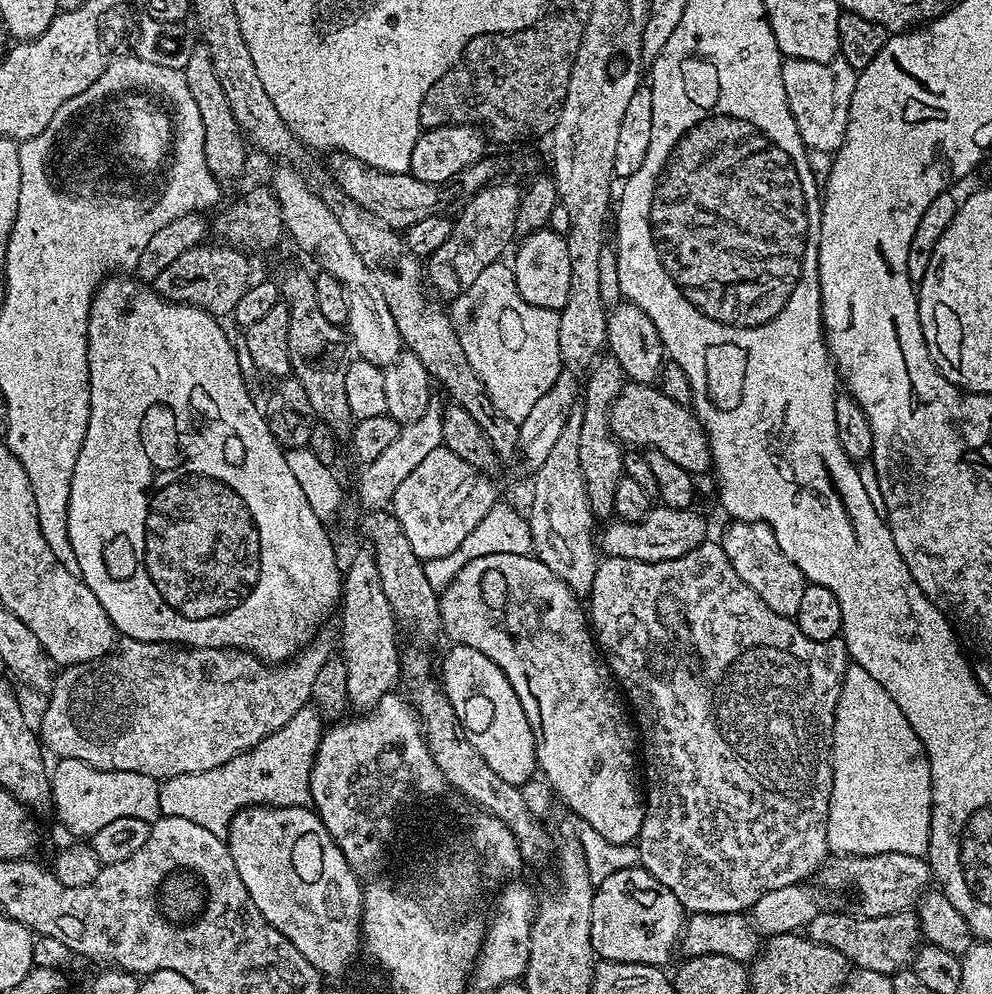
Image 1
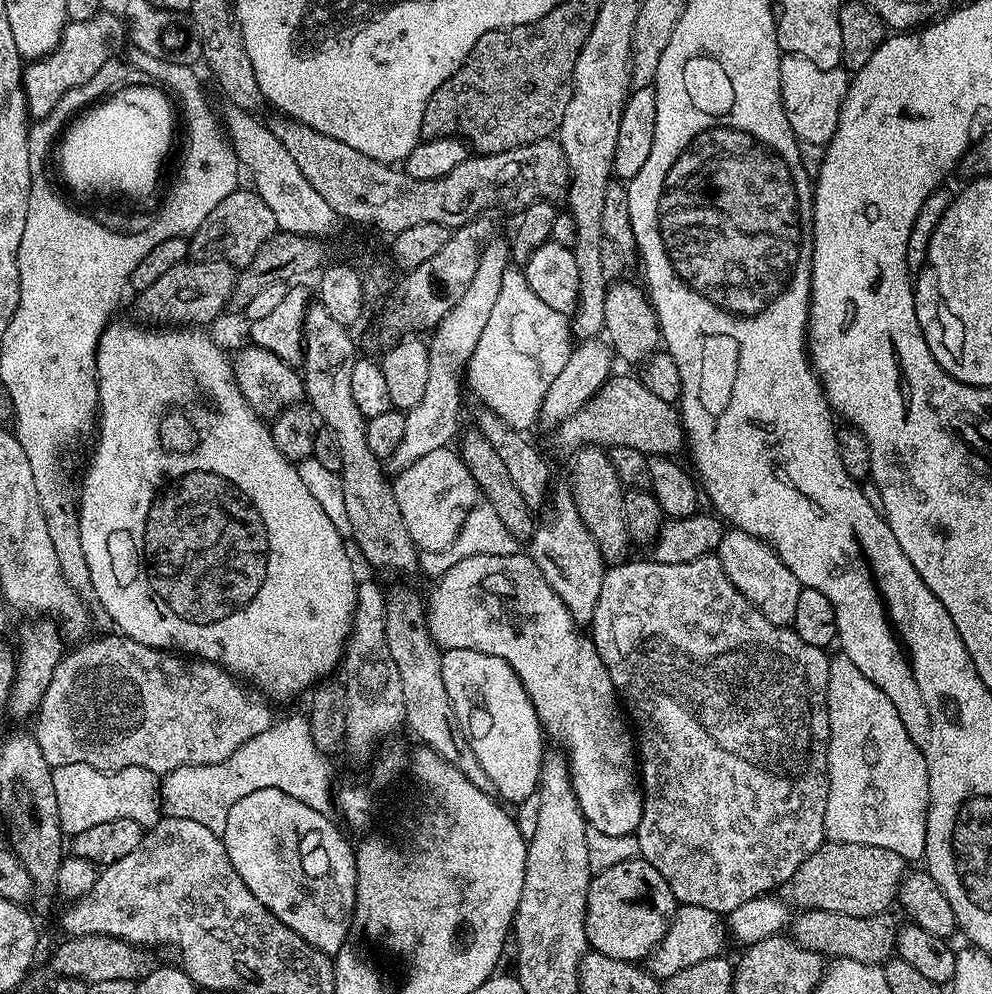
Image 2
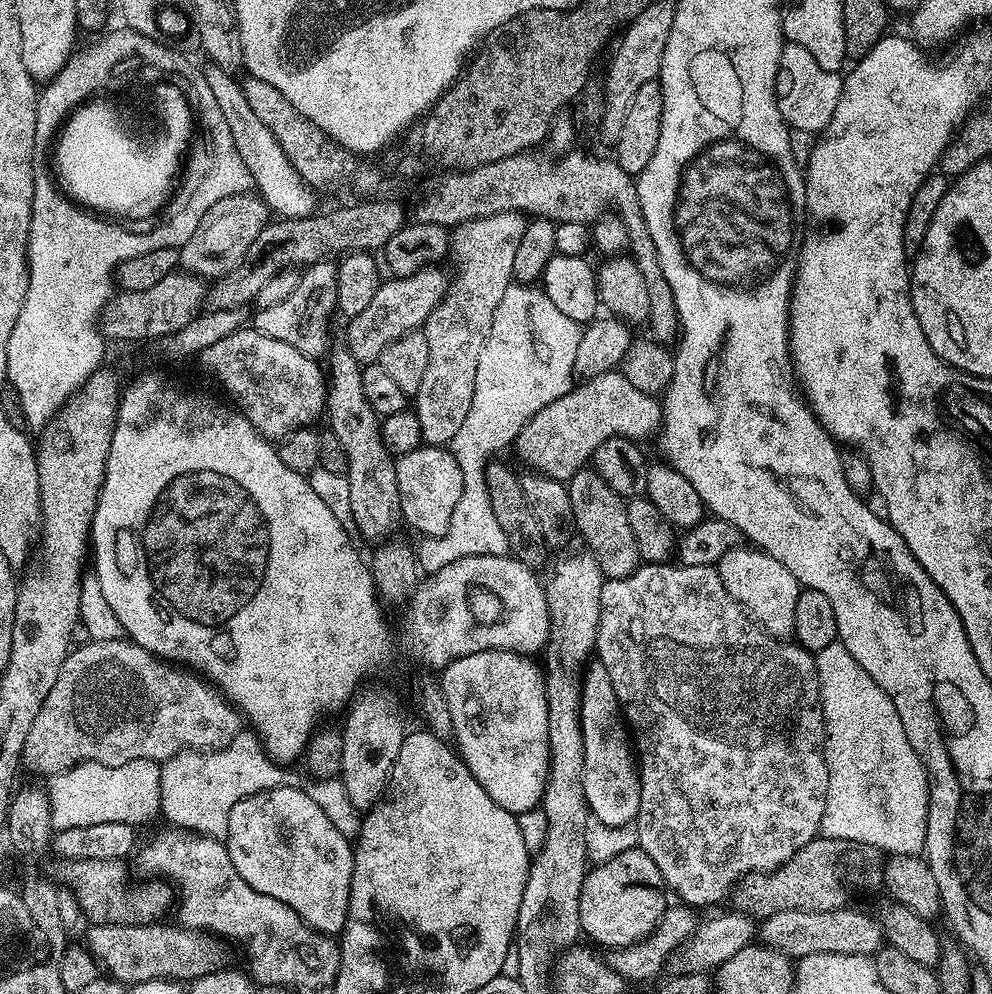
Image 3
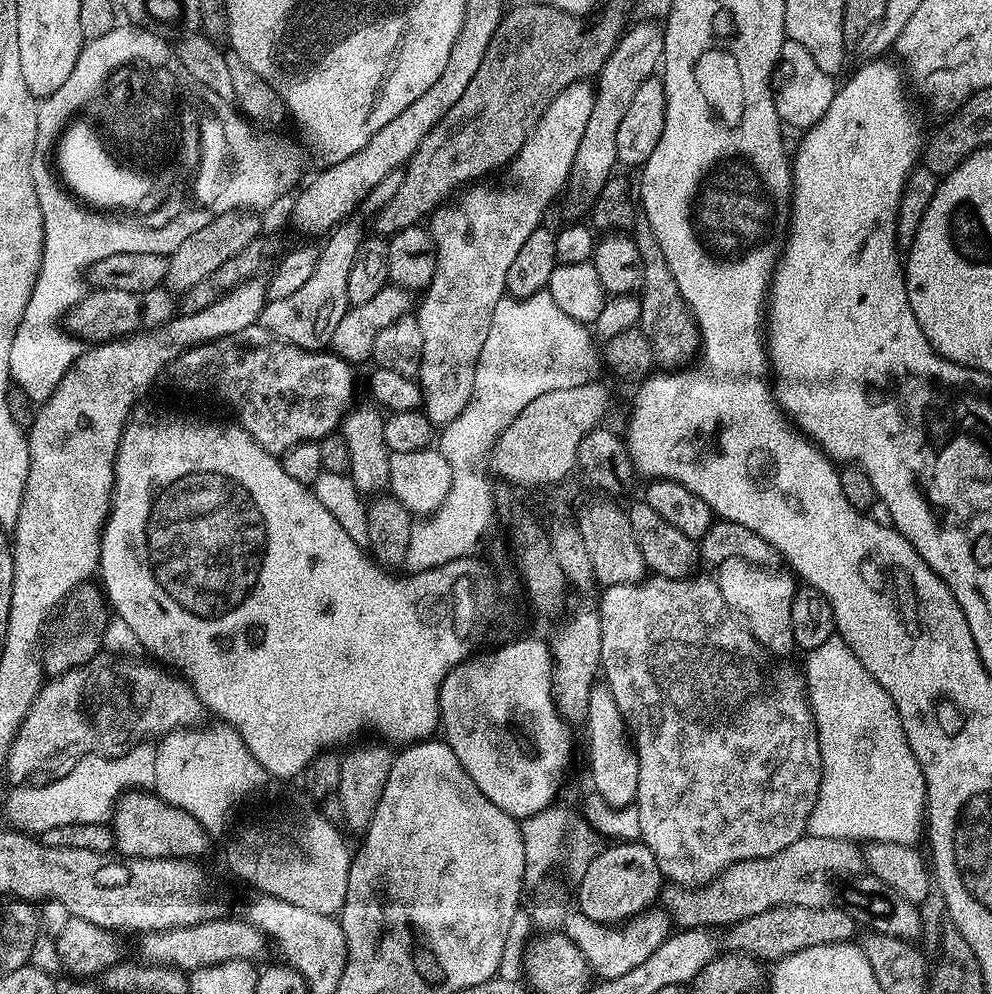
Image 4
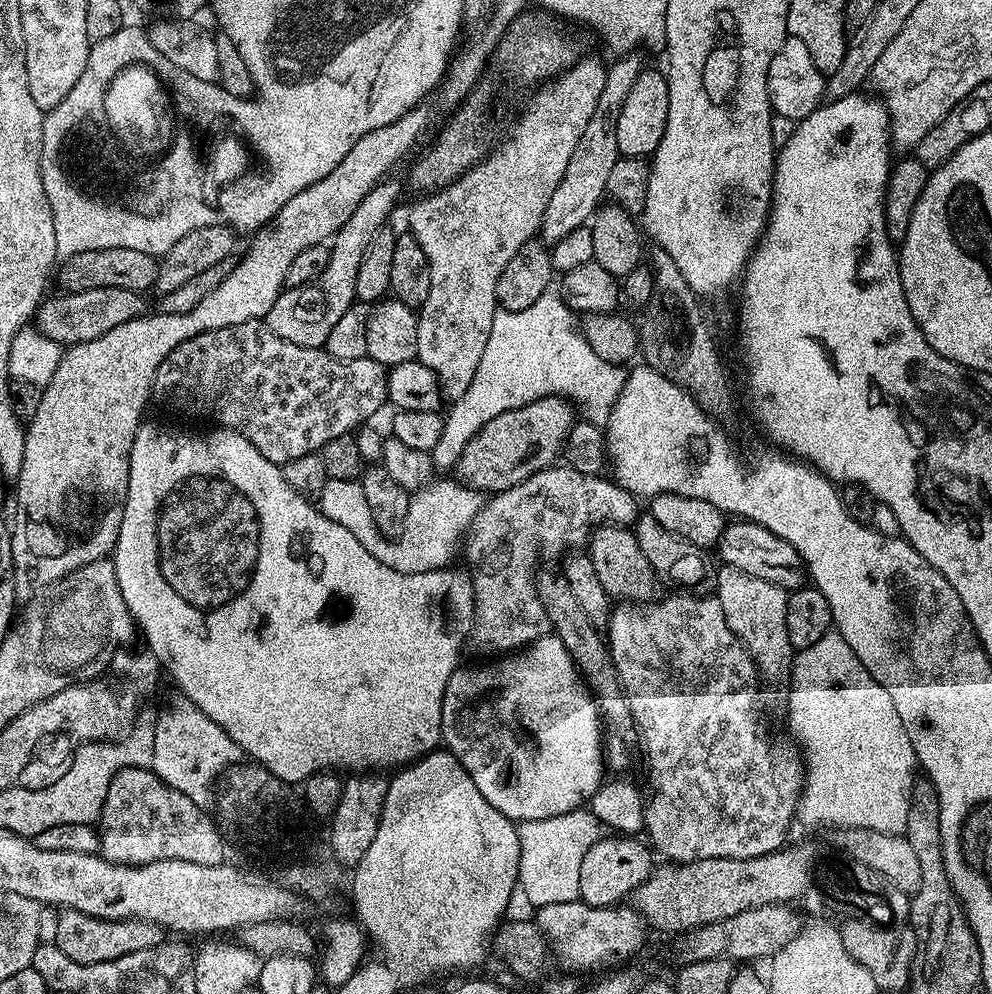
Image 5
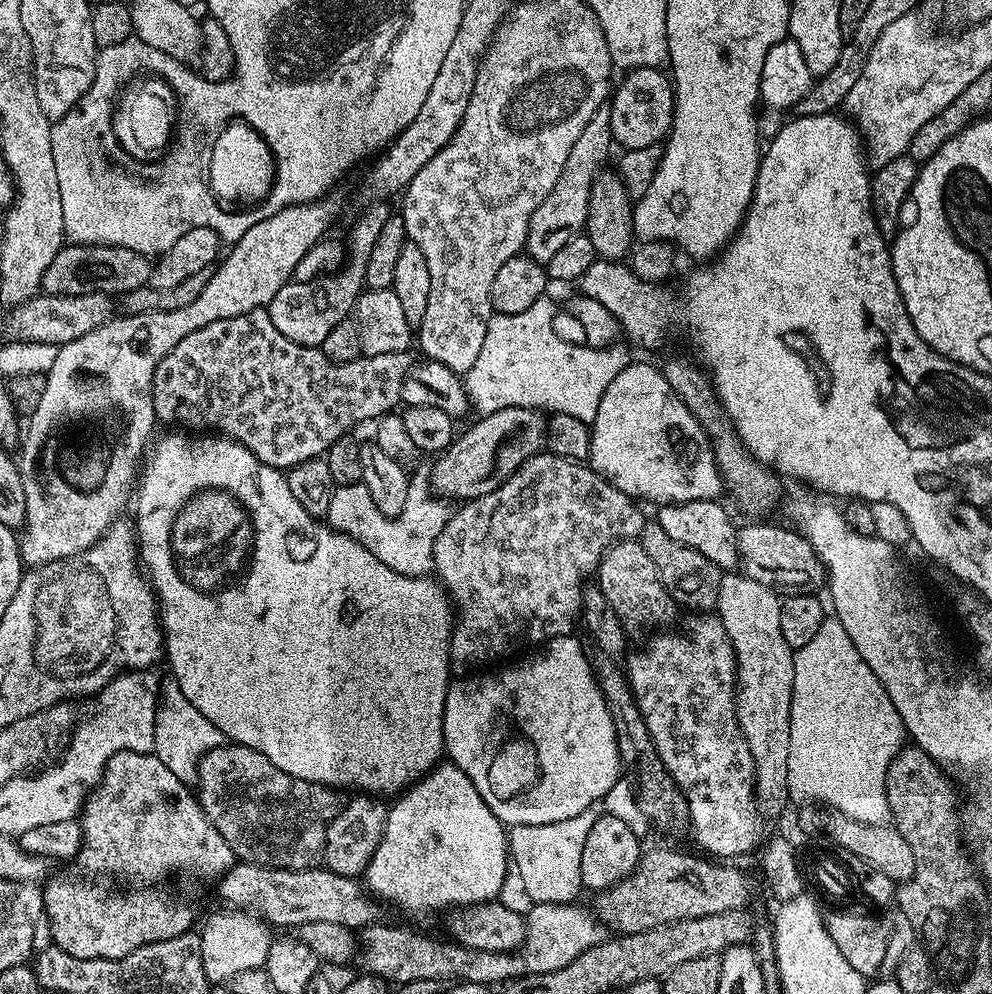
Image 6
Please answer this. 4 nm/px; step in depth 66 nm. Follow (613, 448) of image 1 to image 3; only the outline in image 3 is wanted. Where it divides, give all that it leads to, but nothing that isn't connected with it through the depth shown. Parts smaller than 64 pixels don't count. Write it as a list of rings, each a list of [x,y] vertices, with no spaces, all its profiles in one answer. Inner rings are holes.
[[[591,466],[579,468],[566,481],[572,507],[572,523],[575,531],[580,531],[584,539],[583,547],[593,556],[603,577],[613,580],[629,576],[635,568],[640,567],[640,551],[638,542],[634,542],[634,534],[630,530],[630,522],[626,519],[626,500],[619,496]]]

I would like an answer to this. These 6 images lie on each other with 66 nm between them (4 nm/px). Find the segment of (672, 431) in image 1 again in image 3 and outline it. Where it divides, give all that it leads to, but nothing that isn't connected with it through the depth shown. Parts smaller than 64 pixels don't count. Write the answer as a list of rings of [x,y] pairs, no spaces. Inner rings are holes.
[[[613,370],[610,372],[603,372],[602,374],[598,374],[597,376],[589,376],[583,382],[577,383],[575,386],[572,386],[568,389],[566,394],[562,394],[557,400],[554,402],[550,402],[546,406],[542,406],[542,410],[538,410],[536,414],[532,418],[526,421],[526,423],[522,426],[522,430],[516,435],[516,439],[514,441],[514,449],[516,448],[516,452],[520,455],[520,460],[527,466],[531,471],[541,472],[544,476],[549,476],[550,478],[554,478],[555,480],[568,481],[572,475],[579,468],[585,467],[591,461],[592,455],[594,454],[594,450],[598,448],[606,440],[606,438],[614,438],[615,436],[624,436],[627,440],[635,440],[637,442],[644,442],[644,439],[647,436],[655,437],[657,433],[660,431],[660,425],[662,423],[662,404],[659,399],[655,396],[651,396],[650,394],[642,394],[642,390],[637,390],[634,385],[630,382],[630,378],[626,378],[623,374],[623,371]]]

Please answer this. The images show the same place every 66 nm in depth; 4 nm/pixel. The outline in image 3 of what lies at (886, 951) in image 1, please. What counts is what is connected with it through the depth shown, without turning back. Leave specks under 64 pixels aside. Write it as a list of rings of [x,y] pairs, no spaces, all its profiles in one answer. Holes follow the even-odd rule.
[[[856,906],[835,908],[819,912],[818,910],[782,910],[763,917],[758,928],[758,936],[770,948],[777,948],[779,952],[793,958],[809,956],[810,954],[858,954],[859,956],[872,956],[880,951],[885,943],[884,931],[880,929],[875,915],[859,912]]]

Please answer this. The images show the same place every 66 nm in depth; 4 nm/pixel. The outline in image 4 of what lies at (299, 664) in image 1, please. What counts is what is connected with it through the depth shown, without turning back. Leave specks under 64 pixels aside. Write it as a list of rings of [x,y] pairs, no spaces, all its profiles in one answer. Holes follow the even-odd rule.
[[[97,654],[93,660],[49,679],[14,738],[12,751],[8,753],[6,775],[12,780],[28,780],[35,772],[52,772],[55,768],[67,770],[86,755],[122,756],[136,744],[155,741],[177,728],[191,728],[203,721],[200,719],[206,715],[206,709],[187,680],[159,663],[143,664],[136,659],[140,658],[129,658],[124,654]]]

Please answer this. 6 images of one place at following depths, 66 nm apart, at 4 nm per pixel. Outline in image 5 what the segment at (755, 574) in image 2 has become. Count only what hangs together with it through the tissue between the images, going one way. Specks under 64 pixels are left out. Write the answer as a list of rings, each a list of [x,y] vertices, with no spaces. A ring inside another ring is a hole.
[[[724,564],[714,572],[714,594],[726,614],[730,630],[746,646],[756,663],[756,671],[765,681],[780,680],[792,671],[794,649],[790,634],[786,634],[786,602],[788,592],[774,582],[754,578],[734,566]],[[768,679],[768,680],[767,680]]]

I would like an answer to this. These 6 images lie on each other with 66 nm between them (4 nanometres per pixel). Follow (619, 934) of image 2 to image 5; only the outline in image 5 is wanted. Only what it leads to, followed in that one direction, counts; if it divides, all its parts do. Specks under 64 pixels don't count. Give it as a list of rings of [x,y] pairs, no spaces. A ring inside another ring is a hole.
[[[604,834],[598,842],[594,842],[594,846],[590,846],[590,850],[586,850],[586,858],[582,858],[582,870],[578,874],[580,899],[585,904],[595,908],[610,908],[619,905],[627,901],[636,888],[642,886],[642,882],[646,882],[646,878],[652,873],[654,867],[654,859],[652,860],[654,852],[643,839],[641,840],[632,834]]]

